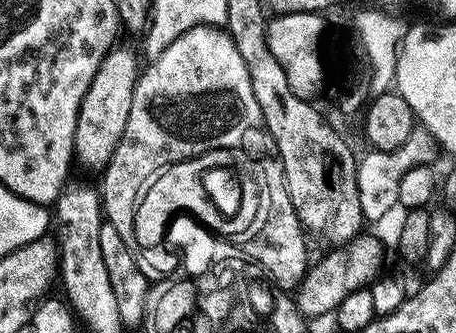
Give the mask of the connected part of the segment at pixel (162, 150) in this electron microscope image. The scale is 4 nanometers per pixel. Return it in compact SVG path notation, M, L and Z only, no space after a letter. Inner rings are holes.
M196 26L180 35L157 60L151 60L147 65L134 88L132 111L128 111L124 135L112 159L100 173L100 196L105 220L120 231L127 243L134 240L134 206L142 198L144 186L153 181L160 171L169 169L177 161L191 161L193 157L211 153L213 149L237 150L238 144L249 133L261 130L264 125L260 103L256 103L256 95L252 91L248 67L244 59L240 59L240 51L225 28Z

